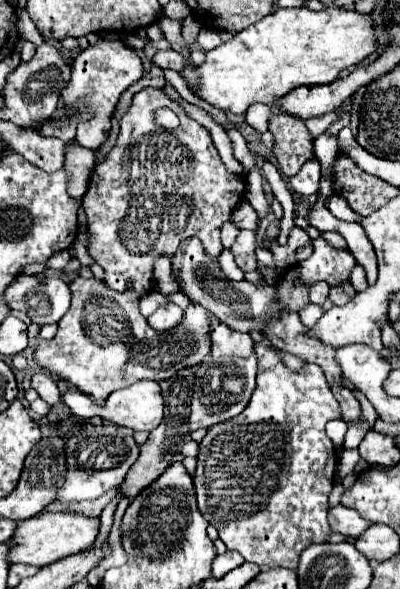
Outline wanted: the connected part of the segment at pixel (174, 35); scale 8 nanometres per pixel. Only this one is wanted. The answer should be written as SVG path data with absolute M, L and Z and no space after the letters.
M160 18L160 30L162 30L162 34L168 38L168 42L170 42L170 46L172 48L176 48L176 50L184 50L184 54L190 54L190 50L186 48L186 42L182 40L182 36L180 36L180 28L182 28L182 22L178 22L178 20L170 20L170 18Z

